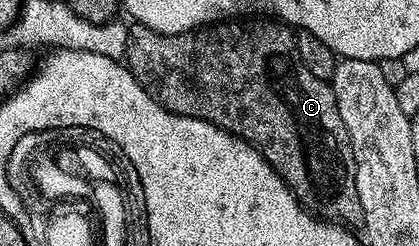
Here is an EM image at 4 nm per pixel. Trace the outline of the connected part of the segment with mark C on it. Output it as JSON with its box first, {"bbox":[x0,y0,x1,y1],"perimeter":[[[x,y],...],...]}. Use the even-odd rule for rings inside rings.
{"bbox":[126,19,361,223],"perimeter":[[[229,19],[203,29],[193,29],[190,33],[161,36],[152,45],[153,61],[148,54],[148,37],[150,30],[146,26],[131,26],[126,61],[142,74],[151,92],[158,95],[167,109],[195,114],[200,101],[204,101],[203,112],[211,120],[222,122],[223,128],[234,136],[251,141],[309,213],[333,223],[352,223],[348,221],[361,216],[360,202],[355,198],[356,164],[352,158],[352,144],[346,123],[342,123],[342,115],[338,115],[334,91],[329,82],[306,71],[289,26],[272,19]],[[191,85],[196,90],[184,97],[180,89],[188,89]]]}

